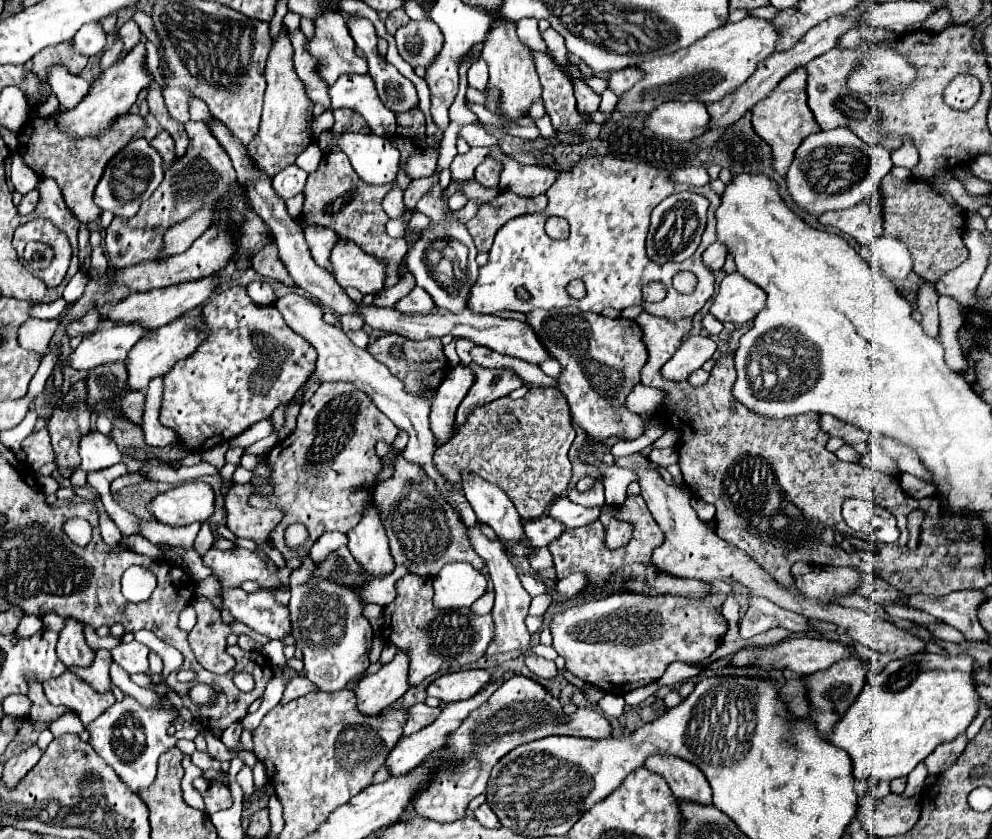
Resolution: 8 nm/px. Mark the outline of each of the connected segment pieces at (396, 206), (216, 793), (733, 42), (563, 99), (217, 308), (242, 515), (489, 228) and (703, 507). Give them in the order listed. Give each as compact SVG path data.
M392 189L390 193L386 193L386 197L382 200L382 207L390 218L401 218L406 213L406 205L404 205L403 191L400 189Z
M198 779L196 789L202 793L204 797L204 805L206 805L206 813L216 813L220 809L230 809L232 807L232 795L226 787L222 787L218 781L206 781L206 779Z
M744 17L738 23L726 23L724 27L714 29L710 35L702 37L686 49L678 49L672 55L644 61L640 65L640 69L644 69L646 73L644 79L638 81L630 91L626 91L624 99L618 101L616 109L624 115L646 115L656 105L670 99L698 99L702 103L720 101L726 93L734 93L734 89L738 89L738 85L742 85L754 73L758 61L766 61L766 57L776 53L778 41L778 29L770 19Z
M532 51L532 59L542 83L542 99L546 103L546 113L552 119L552 127L564 133L578 133L582 141L592 141L600 133L600 125L588 123L576 109L572 83L554 65L554 61L540 51Z
M232 285L212 297L204 305L202 317L210 329L208 339L196 349L196 353L192 353L186 361L178 361L166 373L164 399L160 411L162 425L172 427L182 439L180 443L194 453L224 443L240 435L252 423L268 419L280 403L290 401L294 393L308 381L308 377L316 369L318 357L318 353L314 353L314 347L284 323L280 311L274 305L254 303L246 287L242 285Z
M234 485L226 493L226 515L228 515L228 529L236 537L252 539L258 545L262 545L268 539L270 531L282 519L282 511L278 509L260 511L250 507L248 501L242 501L242 485Z
M502 191L494 201L488 201L480 207L478 215L468 221L468 233L472 235L476 249L480 253L488 253L494 241L496 231L510 219L522 213L544 211L548 205L545 194L536 197L520 197L512 191Z
M693 497L690 504L692 508L696 511L697 516L701 521L708 522L714 519L715 507L713 505L704 502L702 501L702 499L697 497Z

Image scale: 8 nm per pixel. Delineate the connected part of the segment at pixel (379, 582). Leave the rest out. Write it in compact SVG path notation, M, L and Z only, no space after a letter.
M396 565L394 573L392 575L386 575L386 577L380 577L380 579L372 579L370 583L362 585L362 601L370 601L370 603L376 603L376 605L388 605L390 601L394 601L396 597L396 581L408 573L408 569L404 565Z

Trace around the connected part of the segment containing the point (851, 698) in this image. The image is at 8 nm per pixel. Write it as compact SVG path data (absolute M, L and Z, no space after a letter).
M850 657L846 661L838 661L836 665L832 665L822 673L814 673L806 677L808 697L816 709L810 713L810 717L818 727L818 735L824 737L826 733L830 733L830 729L834 729L834 725L842 719L842 713L846 713L846 709L850 709L850 705L858 699L858 693L862 693L862 685L866 685L868 673L870 673L870 667L866 661L858 657Z

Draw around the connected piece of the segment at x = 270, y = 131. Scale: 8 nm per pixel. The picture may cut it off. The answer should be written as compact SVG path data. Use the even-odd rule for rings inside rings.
M282 27L278 37L272 39L272 49L266 59L266 95L264 95L264 111L262 111L262 123L260 131L254 137L254 141L248 145L248 155L254 159L254 163L264 169L268 175L276 175L282 169L294 165L296 157L314 143L312 133L312 109L314 103L306 95L304 81L298 77L294 67L294 47L288 37L288 29Z

